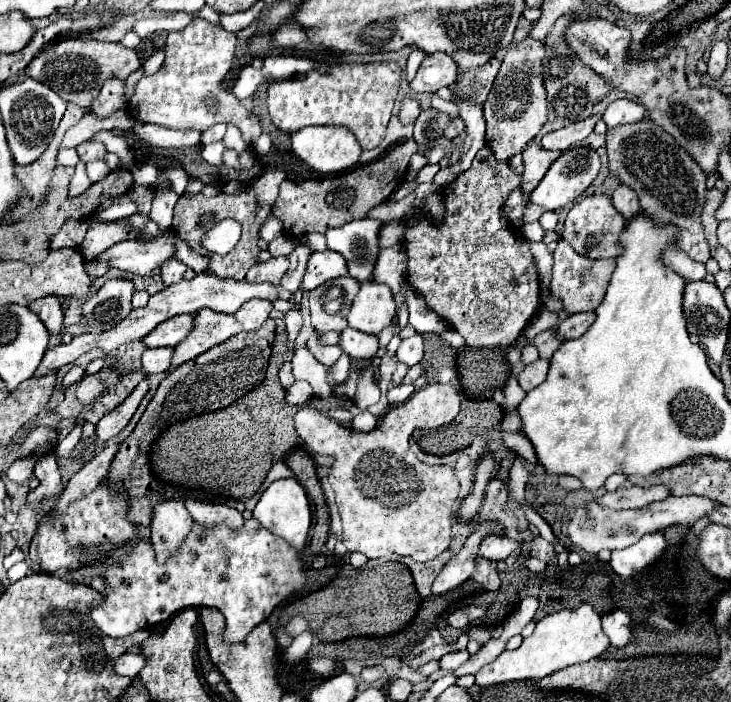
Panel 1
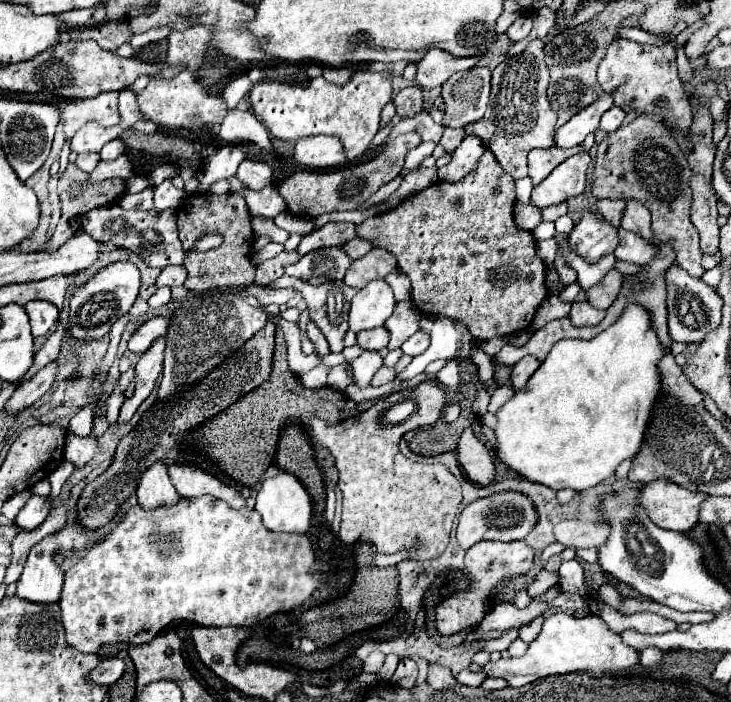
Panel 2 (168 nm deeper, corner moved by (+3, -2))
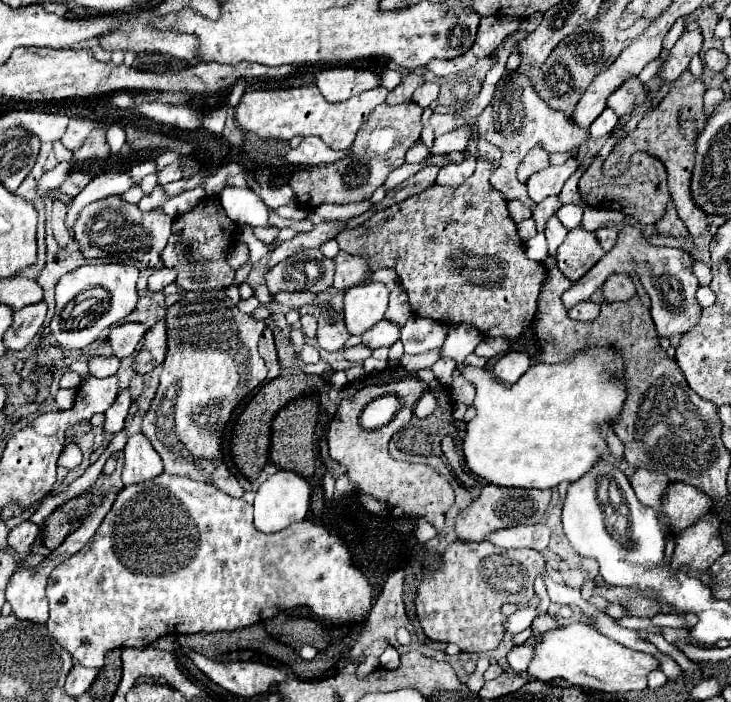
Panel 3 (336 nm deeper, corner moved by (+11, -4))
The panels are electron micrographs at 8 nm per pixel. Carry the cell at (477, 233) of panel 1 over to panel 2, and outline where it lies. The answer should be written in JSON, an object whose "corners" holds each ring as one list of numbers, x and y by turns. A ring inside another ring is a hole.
{"corners":[[490,149,484,151,482,159,480,159,480,165,474,169,472,175,468,175,464,181,460,183,444,183,444,181,438,181,436,185,430,185,428,189,404,199,396,209,390,209,382,215,374,215,374,217,368,217,366,221,362,221,360,225,356,225,356,235,370,241,372,247,384,247,386,251,394,253,396,259,398,259,398,267,408,273,410,281,412,281,412,301,414,305,426,313,426,315,444,315,444,317,450,317,450,319,456,319,456,321,462,321,468,325,470,333,474,335,474,339,478,343,482,341,488,341,488,339,494,339,494,337,500,337,500,335,514,335,518,331,524,331,532,319,534,319,534,313,538,309,538,305,546,299,546,285,544,285,544,277,546,277,546,265,544,261,536,255,536,241,532,237,530,231,522,231,516,227,514,223,514,203,516,203,516,193,514,193,514,181,512,177,508,177,504,173,504,169,500,167,500,163,496,161,494,153]]}

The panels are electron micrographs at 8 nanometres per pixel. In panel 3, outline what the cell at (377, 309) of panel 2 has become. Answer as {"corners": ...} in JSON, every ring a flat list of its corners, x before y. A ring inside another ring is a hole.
{"corners":[[364,283,346,291,344,295,344,321,352,335,362,335,376,325,388,307,388,289,384,283]]}

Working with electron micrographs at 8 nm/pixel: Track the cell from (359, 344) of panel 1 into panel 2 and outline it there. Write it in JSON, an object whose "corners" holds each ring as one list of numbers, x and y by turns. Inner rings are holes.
{"corners":[[384,325,358,333,358,345,368,351,380,351,388,345,388,341,390,341,390,333]]}

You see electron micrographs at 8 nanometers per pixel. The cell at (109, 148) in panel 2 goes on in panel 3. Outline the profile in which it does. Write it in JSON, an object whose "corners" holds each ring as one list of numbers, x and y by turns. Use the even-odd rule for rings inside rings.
{"corners":[[112,125,112,127,108,129,108,133,106,133,106,143,108,143,108,147,110,147,110,153,118,153,118,151,122,149,124,141,126,141,124,129,122,129,120,125]]}

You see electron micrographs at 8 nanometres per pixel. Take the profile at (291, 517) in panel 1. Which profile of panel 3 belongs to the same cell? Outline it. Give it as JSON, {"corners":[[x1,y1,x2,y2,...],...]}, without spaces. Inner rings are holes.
{"corners":[[280,469,278,473,270,475,256,491,256,499,254,499,254,525,256,529,260,529,262,533,276,533,286,529,292,523,298,523,300,519,308,517,310,511,310,485,304,477,292,473,292,471,284,471]]}

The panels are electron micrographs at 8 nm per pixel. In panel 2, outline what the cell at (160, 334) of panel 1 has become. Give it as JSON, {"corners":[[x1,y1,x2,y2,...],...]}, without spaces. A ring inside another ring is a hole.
{"corners":[[152,317,146,323,142,323,130,337,128,341,128,349,132,353,146,353,148,347,152,345,152,341,156,341,158,337,164,337,168,329,168,319,166,317]]}

